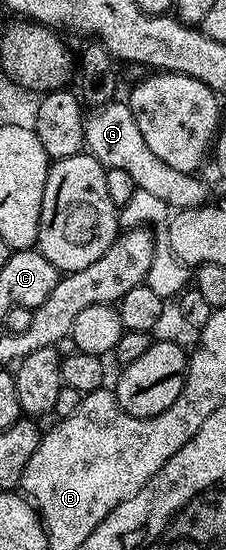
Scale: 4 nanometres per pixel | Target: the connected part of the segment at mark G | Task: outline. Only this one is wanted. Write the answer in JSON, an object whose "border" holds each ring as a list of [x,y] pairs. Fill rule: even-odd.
{"border":[[[115,98],[108,104],[97,105],[91,111],[94,113],[85,117],[82,125],[85,151],[95,156],[105,169],[125,170],[132,177],[135,188],[148,190],[155,198],[160,198],[167,209],[195,208],[207,203],[206,184],[201,175],[172,170],[168,162],[160,162],[160,158],[152,154],[148,142],[144,142],[144,134],[140,134],[140,126],[136,126],[129,103],[122,101],[121,104],[120,100]]]}

